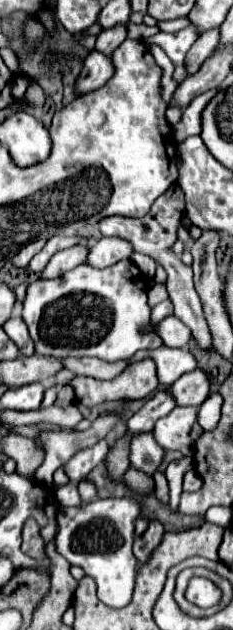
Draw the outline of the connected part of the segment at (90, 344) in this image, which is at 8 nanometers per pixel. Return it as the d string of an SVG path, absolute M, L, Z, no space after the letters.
M119 260L109 268L91 268L77 266L53 280L35 280L27 288L23 302L23 322L29 328L29 334L35 342L37 354L67 358L67 356L93 356L105 362L117 362L131 358L141 348L159 348L163 342L155 332L147 330L151 308L147 306L147 278L139 274L139 268L131 260Z

